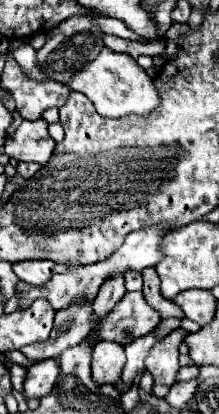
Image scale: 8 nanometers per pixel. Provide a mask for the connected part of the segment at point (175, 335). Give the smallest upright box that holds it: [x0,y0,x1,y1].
[146,328,190,398]

